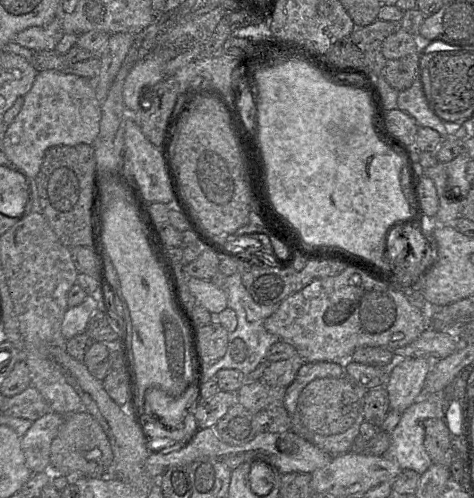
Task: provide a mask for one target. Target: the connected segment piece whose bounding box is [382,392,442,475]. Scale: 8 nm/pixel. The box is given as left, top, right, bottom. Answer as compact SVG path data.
M442 392L423 395L402 412L400 422L390 433L390 446L382 456L397 463L402 470L410 469L422 475L432 464L424 447L425 421L430 418L442 420Z

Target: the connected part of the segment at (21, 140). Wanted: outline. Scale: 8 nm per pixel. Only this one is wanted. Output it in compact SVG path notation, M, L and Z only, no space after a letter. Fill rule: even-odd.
M57 70L39 71L32 88L24 96L24 104L14 121L8 126L2 142L1 151L22 171L27 179L35 179L40 171L45 151L57 145L92 145L99 133L101 120L101 103L97 100L94 80L85 79L74 74Z

